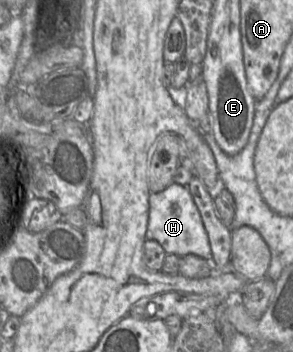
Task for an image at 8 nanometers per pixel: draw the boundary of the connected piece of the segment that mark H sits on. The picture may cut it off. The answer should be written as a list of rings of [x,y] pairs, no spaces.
[[[173,182],[161,192],[150,193],[148,201],[146,239],[157,241],[166,254],[175,254],[180,257],[192,254],[212,262],[208,234],[187,186]]]

